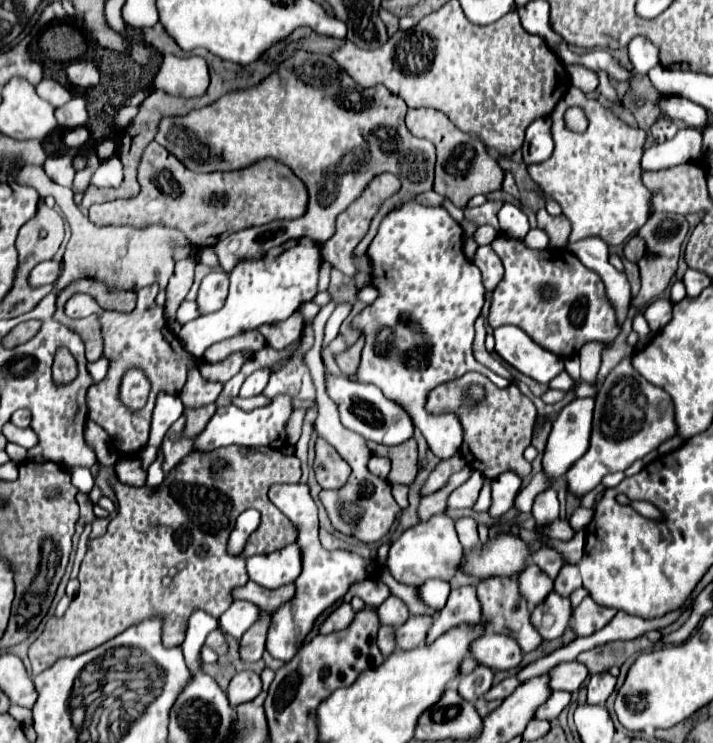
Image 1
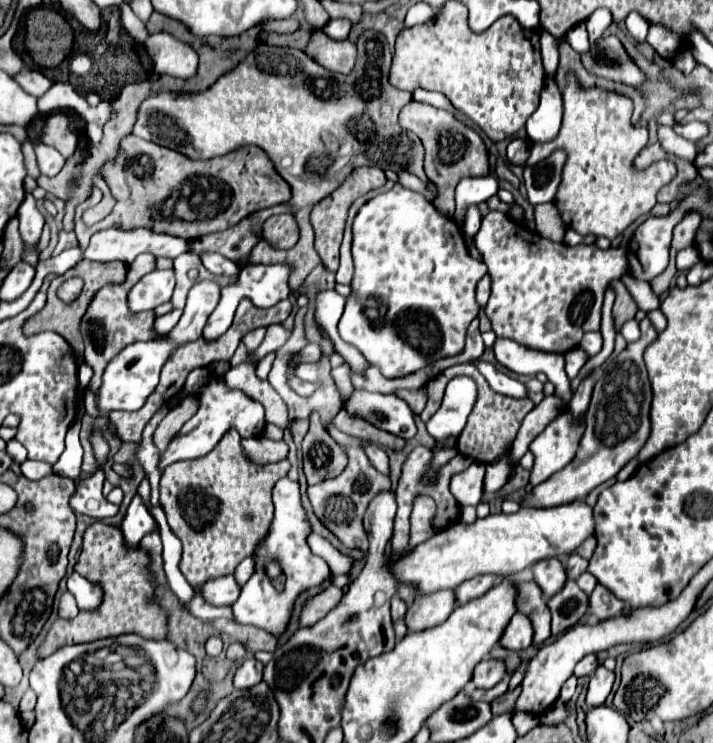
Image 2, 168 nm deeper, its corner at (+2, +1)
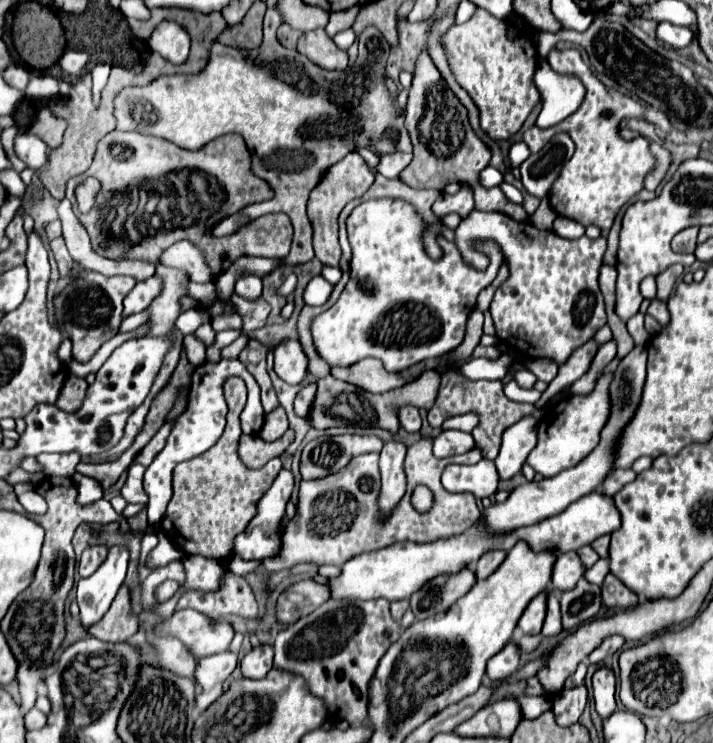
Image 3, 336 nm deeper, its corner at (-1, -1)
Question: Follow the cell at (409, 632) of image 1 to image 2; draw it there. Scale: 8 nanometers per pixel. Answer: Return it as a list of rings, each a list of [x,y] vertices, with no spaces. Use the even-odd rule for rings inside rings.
[[[441,590],[427,596],[419,596],[409,604],[407,610],[407,628],[411,632],[425,630],[429,626],[435,626],[443,618],[447,618],[455,608],[455,592],[453,590]]]

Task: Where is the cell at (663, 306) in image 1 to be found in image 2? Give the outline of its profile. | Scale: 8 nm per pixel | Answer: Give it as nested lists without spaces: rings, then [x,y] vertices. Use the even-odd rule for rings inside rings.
[[[625,274],[625,276],[621,278],[621,282],[625,282],[629,294],[633,296],[633,300],[637,302],[637,306],[639,306],[641,310],[649,312],[649,310],[659,308],[659,304],[661,304],[661,302],[659,302],[659,296],[651,290],[651,284],[649,284],[649,282],[635,280],[631,274]]]

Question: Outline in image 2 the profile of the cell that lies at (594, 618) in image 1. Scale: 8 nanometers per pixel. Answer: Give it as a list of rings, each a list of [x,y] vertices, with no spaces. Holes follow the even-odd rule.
[[[603,584],[595,586],[589,602],[591,602],[591,612],[597,620],[613,618],[615,614],[621,614],[621,610],[627,606],[623,600],[613,596],[613,592],[609,592]]]

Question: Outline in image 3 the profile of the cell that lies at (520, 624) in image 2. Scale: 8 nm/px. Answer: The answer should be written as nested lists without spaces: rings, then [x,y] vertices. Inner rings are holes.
[[[540,592],[540,594],[528,604],[528,608],[524,610],[524,614],[520,616],[518,628],[520,628],[524,634],[536,636],[536,634],[540,634],[540,630],[542,630],[544,616],[546,616],[546,592]]]

